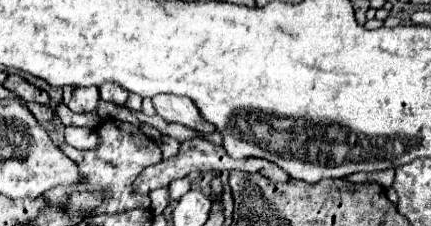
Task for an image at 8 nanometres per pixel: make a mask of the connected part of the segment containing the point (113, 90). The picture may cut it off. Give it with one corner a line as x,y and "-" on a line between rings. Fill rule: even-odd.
105,82
99,88
99,92
101,92
101,98
103,100
115,102
115,104
125,104
127,102
127,96
129,96
129,92
127,90
121,90
121,86
115,84
115,82

